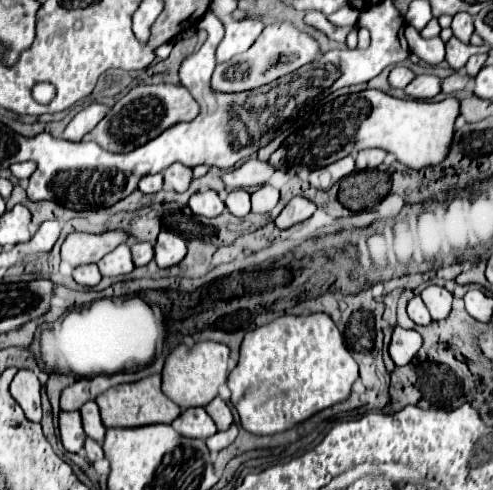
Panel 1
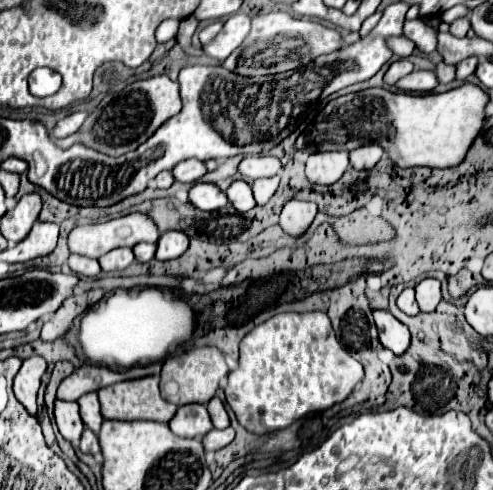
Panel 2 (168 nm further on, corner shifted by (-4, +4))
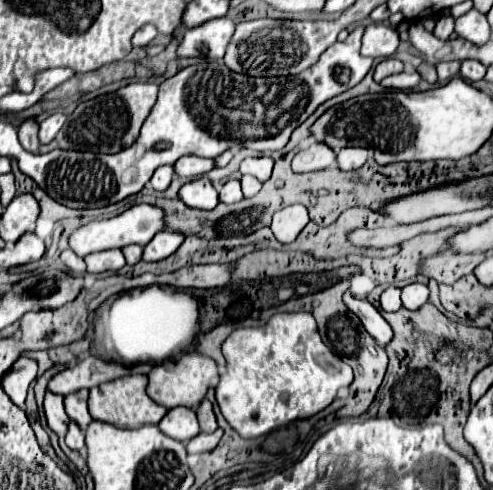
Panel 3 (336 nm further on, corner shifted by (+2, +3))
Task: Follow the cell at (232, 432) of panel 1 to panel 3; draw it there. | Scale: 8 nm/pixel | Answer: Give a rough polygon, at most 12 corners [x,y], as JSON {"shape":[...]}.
{"shape":[[223,429],[199,433],[187,443],[189,453],[211,451],[221,441]]}

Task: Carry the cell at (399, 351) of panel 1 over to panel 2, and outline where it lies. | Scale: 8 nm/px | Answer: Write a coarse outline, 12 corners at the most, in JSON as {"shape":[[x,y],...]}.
{"shape":[[373,310],[379,342],[403,354],[409,330],[387,310]]}

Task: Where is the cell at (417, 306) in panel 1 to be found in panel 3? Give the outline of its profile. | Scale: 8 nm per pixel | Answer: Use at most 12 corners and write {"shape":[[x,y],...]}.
{"shape":[[389,287],[381,295],[385,311],[401,309],[401,289]]}

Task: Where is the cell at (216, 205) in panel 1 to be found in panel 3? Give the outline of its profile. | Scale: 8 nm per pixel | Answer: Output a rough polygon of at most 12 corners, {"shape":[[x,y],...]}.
{"shape":[[207,177],[179,189],[179,197],[193,209],[215,209],[217,191]]}

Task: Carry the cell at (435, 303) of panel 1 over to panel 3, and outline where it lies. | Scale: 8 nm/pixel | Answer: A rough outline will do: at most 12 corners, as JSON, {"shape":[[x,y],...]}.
{"shape":[[423,283],[403,287],[403,307],[417,311],[429,301]]}

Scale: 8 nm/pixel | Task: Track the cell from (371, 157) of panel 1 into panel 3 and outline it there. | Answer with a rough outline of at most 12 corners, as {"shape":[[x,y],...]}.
{"shape":[[347,147],[337,153],[341,171],[355,171],[369,159],[369,151]]}

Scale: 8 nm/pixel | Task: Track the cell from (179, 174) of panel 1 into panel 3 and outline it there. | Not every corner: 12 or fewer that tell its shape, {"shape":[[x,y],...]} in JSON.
{"shape":[[187,155],[175,163],[175,175],[201,177],[215,167],[211,159]]}

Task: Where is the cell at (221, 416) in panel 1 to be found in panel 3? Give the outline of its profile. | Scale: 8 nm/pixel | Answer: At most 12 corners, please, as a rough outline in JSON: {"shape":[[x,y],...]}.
{"shape":[[203,399],[197,407],[197,419],[203,433],[217,429],[213,405]]}

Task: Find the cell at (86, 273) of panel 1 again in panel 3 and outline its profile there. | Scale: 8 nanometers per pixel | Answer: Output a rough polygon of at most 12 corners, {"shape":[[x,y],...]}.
{"shape":[[71,249],[61,253],[63,265],[71,273],[85,273],[85,261]]}

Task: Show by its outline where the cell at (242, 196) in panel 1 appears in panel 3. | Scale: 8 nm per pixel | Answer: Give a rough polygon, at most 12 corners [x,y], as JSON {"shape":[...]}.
{"shape":[[229,179],[219,191],[221,203],[237,203],[243,199],[241,183]]}

